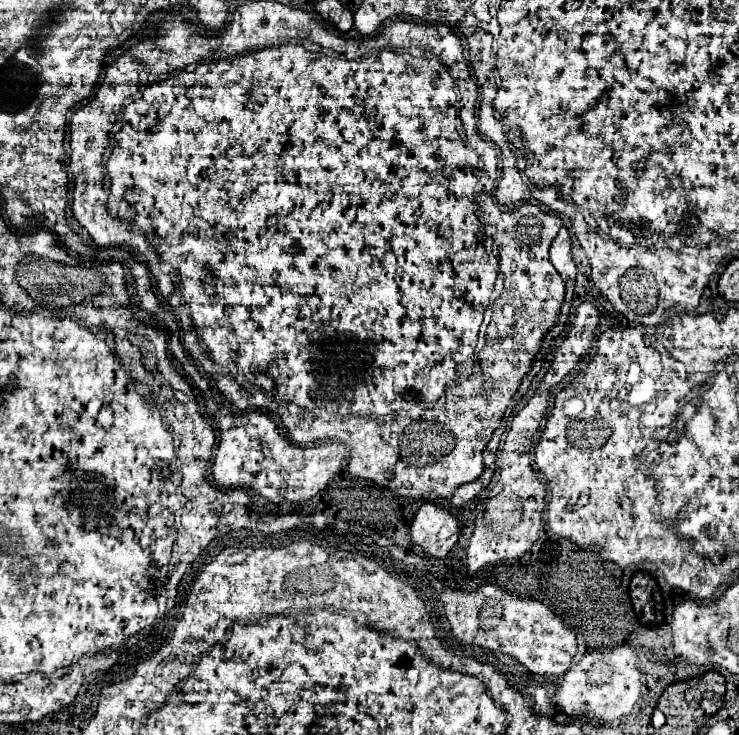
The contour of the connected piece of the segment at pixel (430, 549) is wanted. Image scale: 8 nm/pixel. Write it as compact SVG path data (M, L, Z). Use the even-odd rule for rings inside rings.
M426 502L414 516L408 532L414 544L424 548L426 554L434 558L444 558L456 546L460 530L462 526L450 514L450 510L434 502Z

